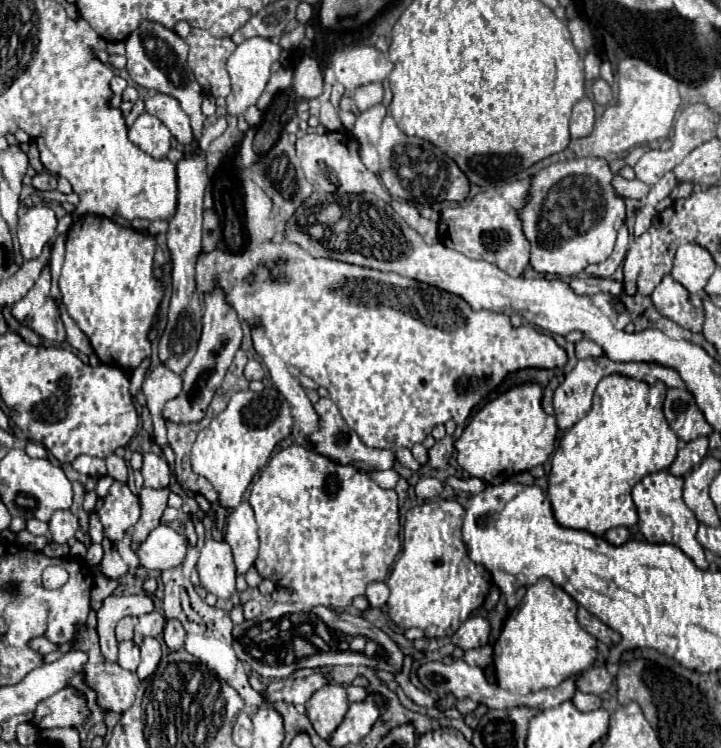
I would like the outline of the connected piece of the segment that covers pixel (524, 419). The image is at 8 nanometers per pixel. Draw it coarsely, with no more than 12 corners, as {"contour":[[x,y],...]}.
{"contour":[[526,384],[481,407],[454,446],[500,484],[544,464],[556,418]]}

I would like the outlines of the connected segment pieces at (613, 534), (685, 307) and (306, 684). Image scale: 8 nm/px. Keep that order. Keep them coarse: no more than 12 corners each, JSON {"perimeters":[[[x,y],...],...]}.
{"perimeters":[[[610,528],[604,538],[612,544],[628,540],[628,528]],[[664,276],[650,298],[662,316],[702,330],[700,296]],[[326,672],[268,682],[268,698],[306,704],[330,684]]]}

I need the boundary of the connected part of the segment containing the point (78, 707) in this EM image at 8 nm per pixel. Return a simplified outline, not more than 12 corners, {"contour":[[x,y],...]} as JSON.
{"contour":[[68,686],[40,702],[32,724],[84,724],[86,698]]}

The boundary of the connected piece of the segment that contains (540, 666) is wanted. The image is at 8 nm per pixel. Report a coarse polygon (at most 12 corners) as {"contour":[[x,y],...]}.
{"contour":[[538,580],[494,644],[500,688],[526,696],[596,660],[578,604]]}

